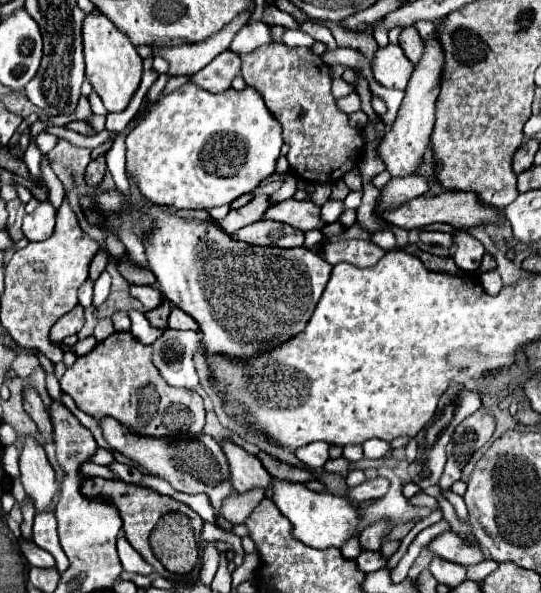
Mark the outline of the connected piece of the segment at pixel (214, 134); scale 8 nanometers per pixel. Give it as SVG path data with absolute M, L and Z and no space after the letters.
M188 82L154 102L142 122L126 136L126 172L140 194L156 206L204 210L232 204L238 196L254 192L264 178L274 174L280 148L282 128L254 88L244 88L242 92L230 88L222 94L212 94Z

